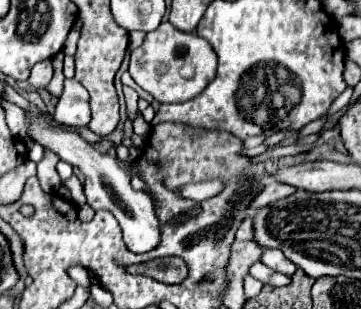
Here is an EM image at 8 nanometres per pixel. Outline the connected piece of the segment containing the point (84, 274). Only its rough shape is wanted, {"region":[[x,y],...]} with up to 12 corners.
{"region":[[78,266],[68,268],[68,276],[84,286],[90,288],[88,270]]}

